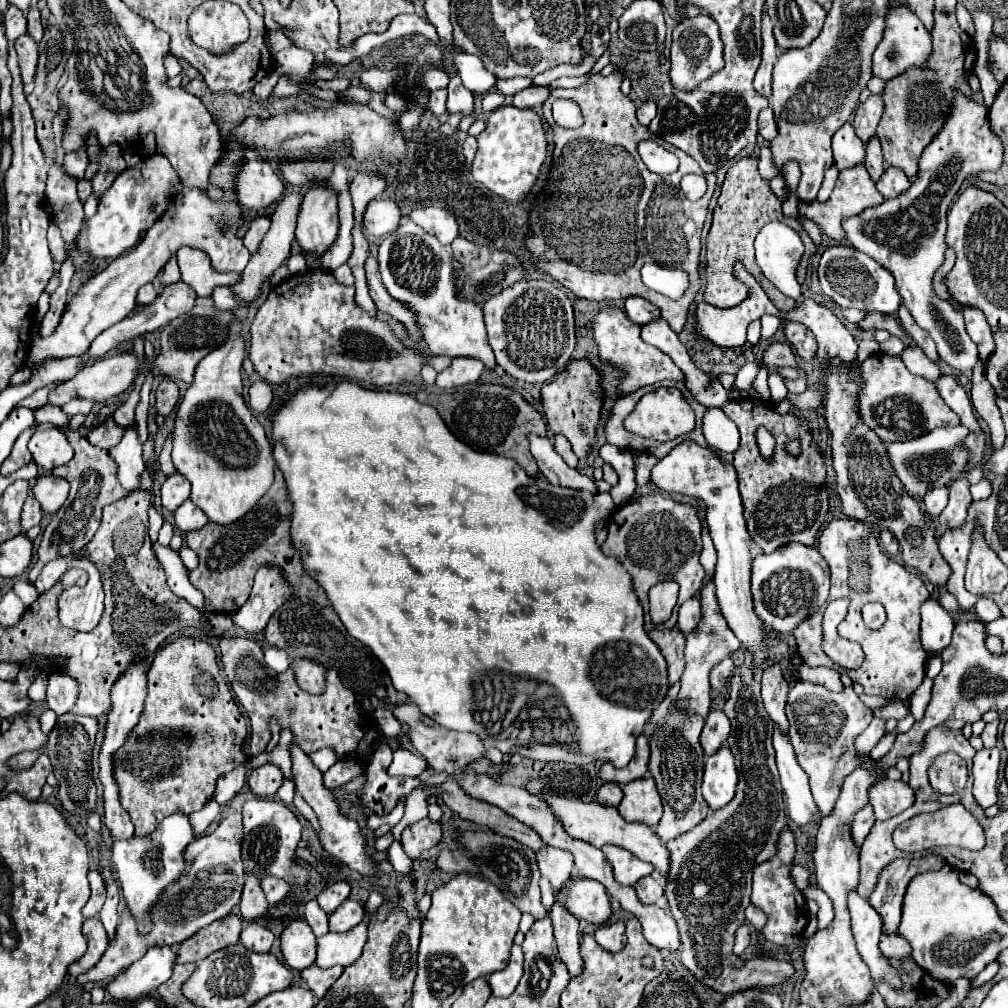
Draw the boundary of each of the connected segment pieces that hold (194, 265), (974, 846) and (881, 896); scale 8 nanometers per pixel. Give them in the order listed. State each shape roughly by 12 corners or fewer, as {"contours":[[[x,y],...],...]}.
{"contours":[[[191,248],[177,254],[181,276],[209,296],[233,286],[241,272],[217,272],[207,254]],[[963,804],[919,814],[895,830],[905,852],[981,850],[985,832]],[[941,856],[893,860],[869,896],[883,918],[883,934],[899,934],[901,902],[909,882],[939,870]]]}

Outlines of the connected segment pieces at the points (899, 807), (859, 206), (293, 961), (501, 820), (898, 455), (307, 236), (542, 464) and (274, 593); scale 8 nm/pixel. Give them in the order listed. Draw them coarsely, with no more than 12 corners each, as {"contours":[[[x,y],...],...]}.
{"contours":[[[907,782],[871,786],[877,820],[889,820],[915,802]],[[865,166],[839,172],[827,202],[799,202],[799,214],[829,238],[845,240],[843,220],[879,206]],[[305,920],[281,934],[281,952],[293,970],[315,964],[317,942]],[[457,782],[441,798],[461,818],[523,842],[547,846],[533,828],[469,796]],[[945,426],[887,444],[899,480],[911,496],[949,486],[963,466],[959,438]],[[309,188],[297,216],[299,248],[321,256],[335,242],[337,194]],[[529,434],[529,450],[551,484],[597,492],[591,478],[569,468],[549,438]],[[259,566],[253,592],[233,622],[247,634],[265,630],[293,594],[285,574]]]}

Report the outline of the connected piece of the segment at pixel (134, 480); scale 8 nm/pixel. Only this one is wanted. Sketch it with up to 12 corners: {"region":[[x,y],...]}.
{"region":[[127,426],[121,442],[109,450],[119,466],[119,482],[139,488],[147,470],[135,426]]}

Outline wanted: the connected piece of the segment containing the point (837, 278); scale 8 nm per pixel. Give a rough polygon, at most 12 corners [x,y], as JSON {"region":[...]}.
{"region":[[847,246],[819,262],[823,292],[841,308],[895,314],[895,280]]}

